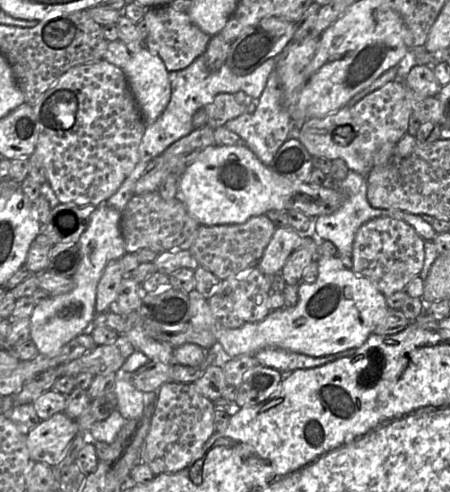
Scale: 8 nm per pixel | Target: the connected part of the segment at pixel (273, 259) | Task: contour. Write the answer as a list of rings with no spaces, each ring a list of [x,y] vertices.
[[[292,227],[277,228],[264,250],[257,268],[265,275],[281,272],[288,257],[298,249],[303,239],[312,234],[299,234]]]

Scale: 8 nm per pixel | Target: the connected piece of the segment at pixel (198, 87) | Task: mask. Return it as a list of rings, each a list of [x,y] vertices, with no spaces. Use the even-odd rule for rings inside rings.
[[[202,54],[188,67],[169,72],[171,87],[170,101],[162,114],[154,122],[146,124],[145,132],[139,146],[138,161],[133,171],[105,203],[122,213],[126,204],[134,195],[135,185],[148,163],[155,157],[161,155],[171,144],[187,136],[194,130],[192,118],[198,109],[211,103],[215,96],[220,93],[235,94],[243,91],[251,98],[259,99],[266,87],[271,72],[276,68],[276,62],[277,58],[270,58],[252,73],[239,76],[234,74],[226,63],[219,70],[211,71],[207,67],[204,55]]]

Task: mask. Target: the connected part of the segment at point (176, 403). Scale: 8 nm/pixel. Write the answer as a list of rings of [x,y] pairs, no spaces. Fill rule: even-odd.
[[[168,382],[156,392],[154,413],[142,446],[141,461],[153,472],[175,473],[187,467],[214,434],[214,405],[193,383]]]

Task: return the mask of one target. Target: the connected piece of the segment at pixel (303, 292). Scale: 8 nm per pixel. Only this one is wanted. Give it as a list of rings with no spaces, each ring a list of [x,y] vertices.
[[[319,243],[316,261],[318,277],[314,283],[299,284],[298,303],[293,308],[271,311],[263,320],[240,328],[227,328],[214,318],[207,300],[194,289],[188,293],[189,324],[214,335],[221,359],[255,355],[265,348],[282,348],[312,357],[358,349],[387,315],[386,296],[367,278],[346,269],[339,257],[319,254]]]

